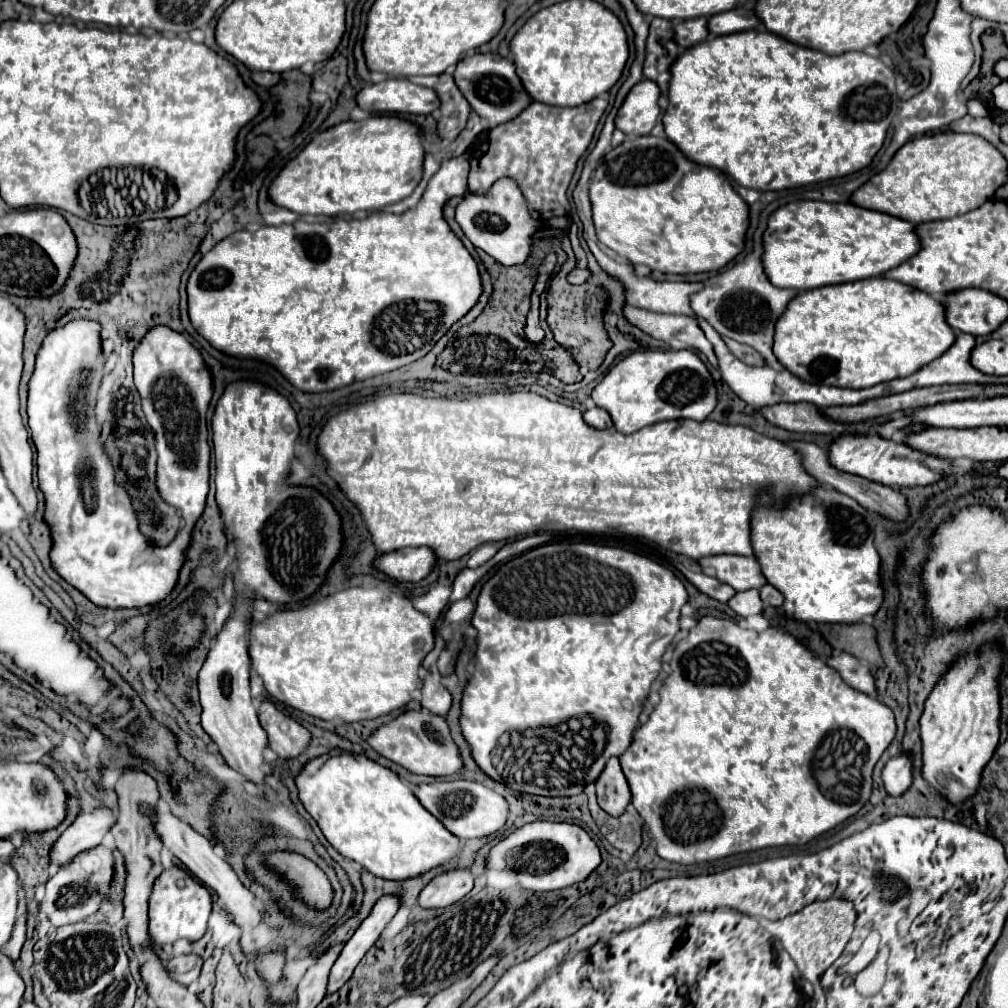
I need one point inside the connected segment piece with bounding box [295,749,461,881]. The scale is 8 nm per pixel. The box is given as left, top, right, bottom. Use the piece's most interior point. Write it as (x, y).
(365, 811)

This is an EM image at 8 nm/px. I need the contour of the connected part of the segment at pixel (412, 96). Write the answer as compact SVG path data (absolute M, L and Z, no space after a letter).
M385 79L375 85L365 85L355 101L359 109L369 113L429 115L439 107L433 89L413 85L407 79Z

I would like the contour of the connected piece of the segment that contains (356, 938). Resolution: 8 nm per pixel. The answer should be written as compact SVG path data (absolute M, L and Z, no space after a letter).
M381 897L375 903L371 913L363 919L363 923L359 925L355 935L347 941L347 945L343 947L339 959L335 961L335 965L331 969L327 993L337 991L353 975L357 963L375 945L375 941L379 939L383 929L389 925L389 921L395 917L399 907L401 905L399 905L399 901L395 901L395 897Z

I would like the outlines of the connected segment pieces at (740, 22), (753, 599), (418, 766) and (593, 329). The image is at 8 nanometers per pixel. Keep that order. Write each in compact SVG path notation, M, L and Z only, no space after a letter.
M735 7L723 13L717 13L709 17L709 33L711 35L727 35L727 33L737 33L737 31L747 31L759 25L759 19L755 11L749 11L745 7Z
M755 589L737 593L737 595L729 601L729 607L731 607L737 615L741 615L741 617L749 617L749 615L759 615L759 613L763 613L763 601L761 601L761 597L759 597L759 591L755 591Z
M407 711L407 713L399 715L395 721L379 727L367 739L367 743L377 753L381 753L383 757L391 759L393 763L409 769L411 773L445 777L445 775L455 775L455 773L459 773L459 769L463 769L461 751L451 737L447 719L427 713L427 711Z
M567 263L565 267L561 267L561 271L557 275L551 277L549 281L549 291L547 291L547 323L555 335L555 341L569 349L575 363L583 369L583 371L595 371L607 351L611 349L611 339L607 337L607 331L603 327L603 309L605 309L605 299L607 293L597 287L595 283L583 283L583 285L569 285L565 281L567 273L571 271L571 263Z

